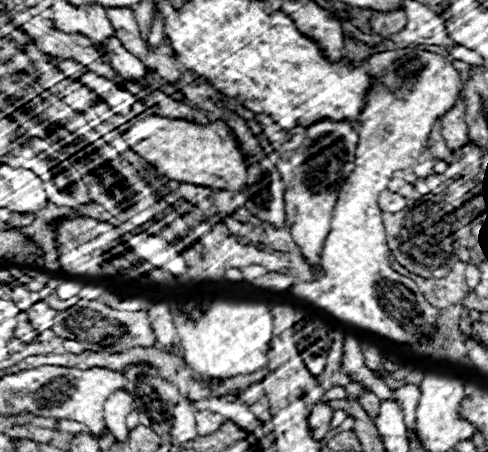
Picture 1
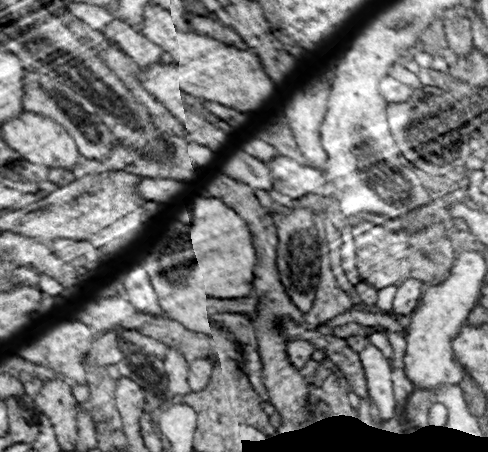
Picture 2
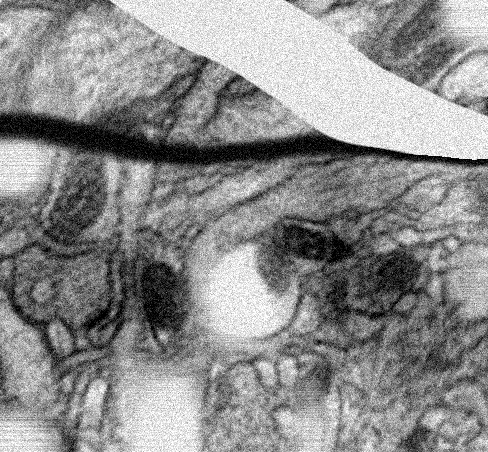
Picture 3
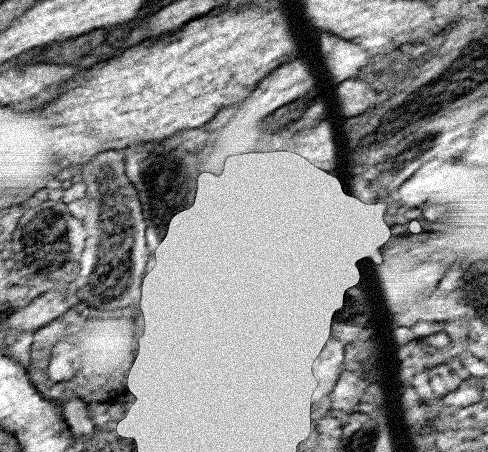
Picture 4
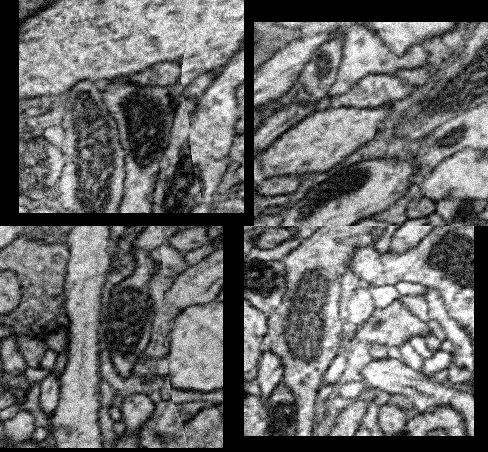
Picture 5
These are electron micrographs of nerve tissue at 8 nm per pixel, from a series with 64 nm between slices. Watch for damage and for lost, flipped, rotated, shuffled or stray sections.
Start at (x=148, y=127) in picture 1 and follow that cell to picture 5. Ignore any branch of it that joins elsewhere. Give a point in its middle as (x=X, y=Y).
(x=320, y=141)

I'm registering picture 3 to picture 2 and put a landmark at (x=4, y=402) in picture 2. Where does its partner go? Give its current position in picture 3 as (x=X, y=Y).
(x=438, y=438)

